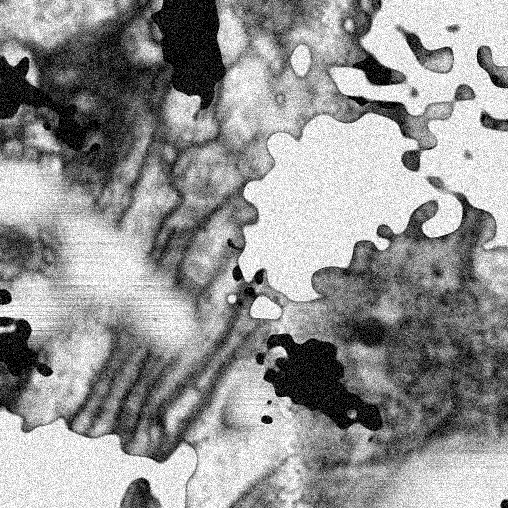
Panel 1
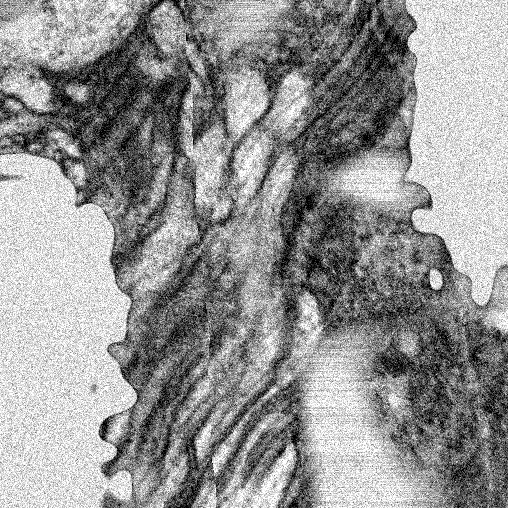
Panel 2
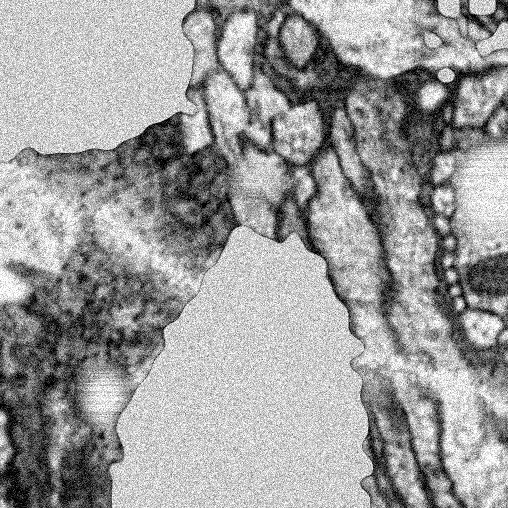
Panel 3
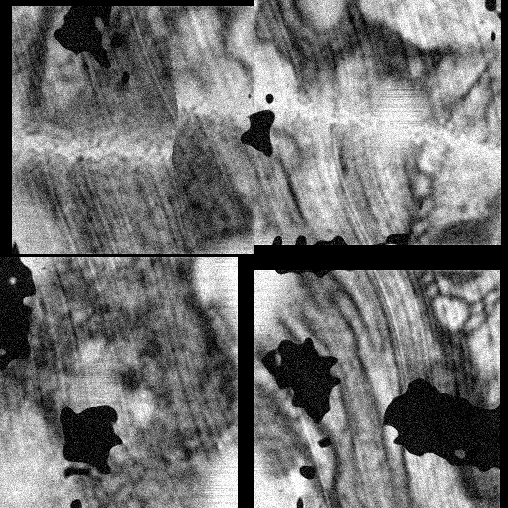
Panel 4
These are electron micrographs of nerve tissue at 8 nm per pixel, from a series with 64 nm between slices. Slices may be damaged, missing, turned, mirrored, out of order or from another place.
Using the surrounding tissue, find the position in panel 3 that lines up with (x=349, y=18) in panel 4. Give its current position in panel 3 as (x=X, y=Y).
(x=324, y=55)

